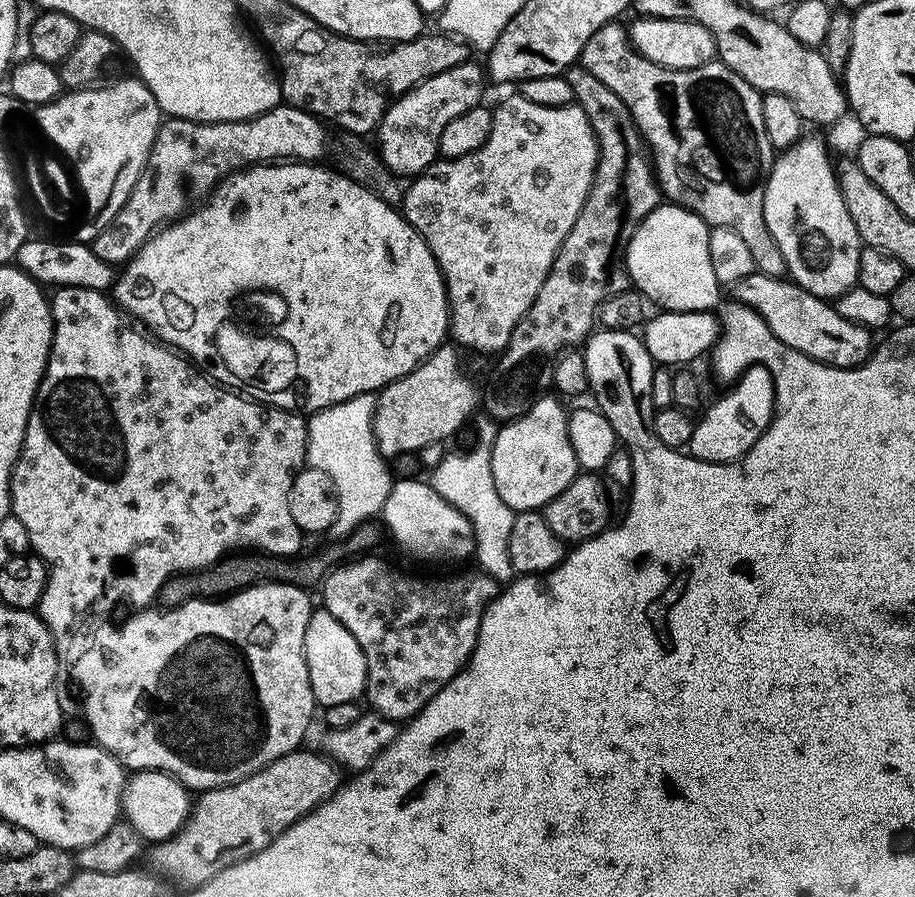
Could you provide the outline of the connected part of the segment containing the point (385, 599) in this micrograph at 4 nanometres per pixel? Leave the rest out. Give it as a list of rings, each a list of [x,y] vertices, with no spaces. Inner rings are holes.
[[[368,554],[333,568],[322,591],[323,607],[362,646],[368,663],[366,700],[385,720],[407,722],[468,663],[476,648],[484,609],[497,595],[498,585],[481,570],[441,580],[419,580],[391,568],[376,554]]]

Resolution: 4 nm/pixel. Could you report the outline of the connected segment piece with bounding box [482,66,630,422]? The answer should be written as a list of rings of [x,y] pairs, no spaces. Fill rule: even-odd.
[[[573,66],[563,75],[566,82],[570,82],[573,101],[586,110],[586,116],[590,118],[590,126],[600,147],[600,161],[596,164],[586,202],[574,226],[570,226],[570,234],[566,234],[550,266],[550,274],[546,274],[546,282],[542,282],[542,290],[538,290],[530,310],[526,310],[518,326],[514,326],[508,347],[499,353],[500,361],[496,364],[492,385],[488,392],[486,388],[483,393],[482,408],[497,422],[523,416],[535,400],[553,387],[553,361],[561,354],[583,345],[597,327],[602,301],[625,291],[630,284],[625,269],[620,266],[616,268],[612,261],[616,256],[616,243],[620,240],[620,228],[625,227],[620,191],[628,153],[628,107],[622,98],[618,98],[618,94],[614,94],[614,90],[610,90],[610,86],[594,78],[590,70]]]

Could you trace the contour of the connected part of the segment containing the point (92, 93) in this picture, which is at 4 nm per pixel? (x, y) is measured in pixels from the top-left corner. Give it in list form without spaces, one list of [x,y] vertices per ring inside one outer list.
[[[131,79],[68,90],[35,109],[39,131],[52,132],[52,140],[64,144],[64,148],[80,160],[80,180],[84,180],[88,204],[92,204],[92,212],[96,212],[96,228],[78,226],[74,229],[75,239],[81,244],[91,245],[92,240],[115,221],[118,210],[126,198],[130,198],[130,190],[134,190],[146,166],[162,123],[154,94],[143,80]]]

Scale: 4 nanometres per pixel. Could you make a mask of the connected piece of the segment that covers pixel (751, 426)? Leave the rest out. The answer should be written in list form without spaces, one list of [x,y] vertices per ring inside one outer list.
[[[755,366],[746,369],[727,390],[729,392],[701,418],[700,424],[698,420],[693,427],[692,438],[686,448],[696,460],[711,464],[731,464],[733,460],[741,460],[772,421],[776,391],[767,368]]]

